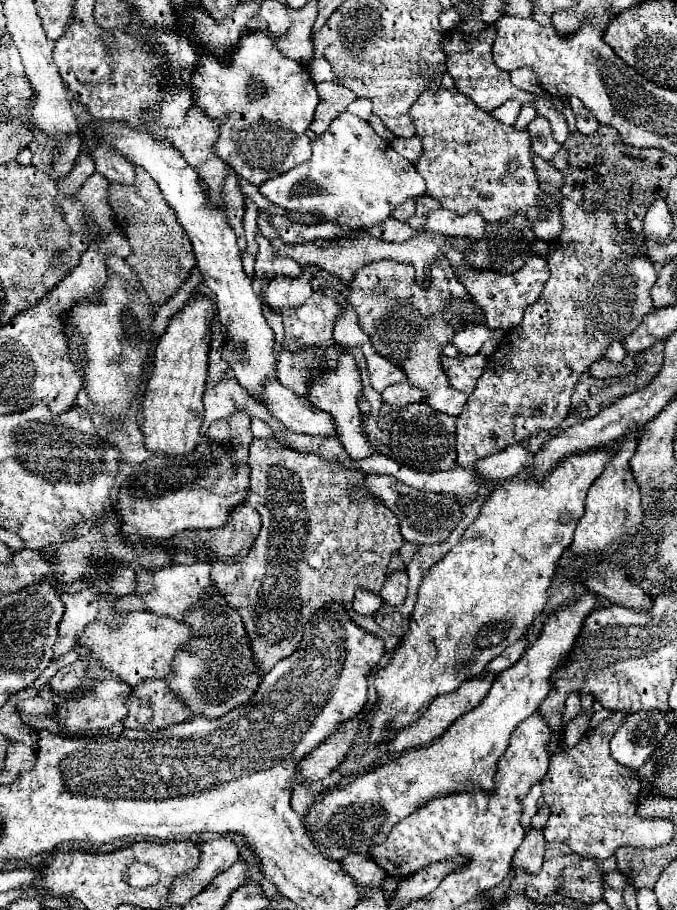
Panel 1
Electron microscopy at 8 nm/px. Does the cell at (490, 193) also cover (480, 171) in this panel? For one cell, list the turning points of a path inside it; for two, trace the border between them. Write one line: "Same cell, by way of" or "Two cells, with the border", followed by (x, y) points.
Same cell, by way of (486, 188)

